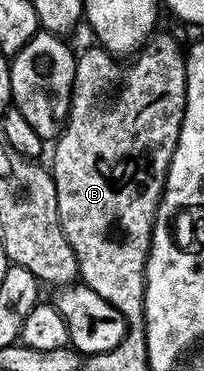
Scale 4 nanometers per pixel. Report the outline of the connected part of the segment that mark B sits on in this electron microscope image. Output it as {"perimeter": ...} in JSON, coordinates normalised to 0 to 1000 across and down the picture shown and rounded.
{"perimeter":[[[760,89],[735,111],[696,127],[686,143],[613,178],[613,164],[583,162],[495,124],[446,121],[446,135],[377,148],[363,170],[363,248],[343,256],[343,315],[328,318],[304,358],[284,364],[265,394],[265,447],[255,466],[275,496],[284,531],[284,580],[314,636],[333,658],[353,658],[353,679],[373,679],[382,701],[382,736],[397,757],[446,771],[495,803],[529,809],[583,830],[618,825],[716,822],[716,704],[735,687],[735,650],[755,623],[755,585],[775,571],[775,542],[794,536],[794,518],[814,509],[814,477],[853,402],[882,367],[892,315],[912,299],[912,148],[897,127],[873,127],[873,113],[833,92]]]}

